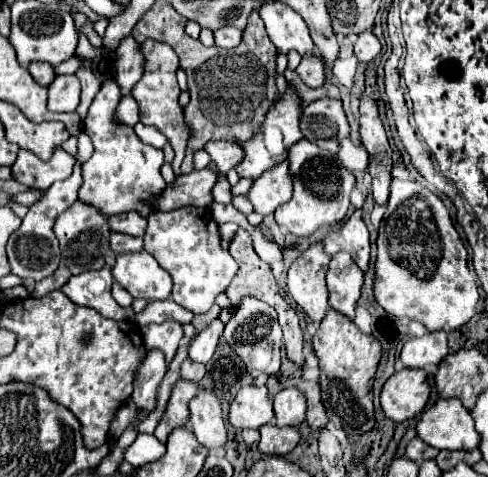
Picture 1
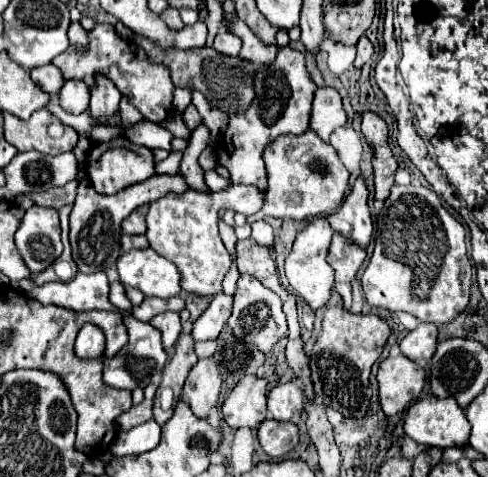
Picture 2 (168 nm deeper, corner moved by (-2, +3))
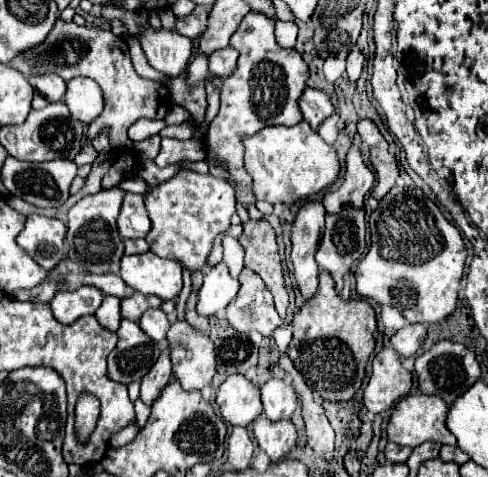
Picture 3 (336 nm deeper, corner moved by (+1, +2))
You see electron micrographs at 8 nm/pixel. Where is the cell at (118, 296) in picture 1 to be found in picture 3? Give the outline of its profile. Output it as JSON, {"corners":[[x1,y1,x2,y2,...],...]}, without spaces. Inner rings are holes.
{"corners":[[105,296,103,304,95,312,95,316,99,318,99,322,107,330,119,330,119,322,121,322,121,300,115,298,115,296]]}

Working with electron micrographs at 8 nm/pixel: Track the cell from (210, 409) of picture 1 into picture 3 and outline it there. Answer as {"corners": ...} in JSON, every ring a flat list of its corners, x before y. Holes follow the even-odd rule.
{"corners":[[187,322,171,324,167,332,173,374,183,390,203,390,215,376,215,348,209,336,195,332]]}

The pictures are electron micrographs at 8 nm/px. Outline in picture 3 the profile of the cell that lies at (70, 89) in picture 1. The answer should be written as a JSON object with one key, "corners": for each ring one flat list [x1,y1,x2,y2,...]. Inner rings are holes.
{"corners":[[73,78,67,82,65,104,73,118,83,124,95,120,103,110,103,96,99,86,91,78]]}

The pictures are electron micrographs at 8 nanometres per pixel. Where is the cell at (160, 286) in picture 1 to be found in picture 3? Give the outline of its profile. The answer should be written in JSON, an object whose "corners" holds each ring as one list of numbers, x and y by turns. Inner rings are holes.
{"corners":[[153,252,121,258,121,278,127,282,127,286,143,294,155,294,161,300,173,300,179,296,183,286,181,272,183,268,175,260,159,258]]}

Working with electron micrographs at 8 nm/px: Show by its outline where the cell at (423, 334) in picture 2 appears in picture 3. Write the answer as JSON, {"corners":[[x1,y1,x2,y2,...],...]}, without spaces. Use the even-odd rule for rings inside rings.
{"corners":[[409,324,391,336,391,346,401,356,415,356,427,336,427,324]]}

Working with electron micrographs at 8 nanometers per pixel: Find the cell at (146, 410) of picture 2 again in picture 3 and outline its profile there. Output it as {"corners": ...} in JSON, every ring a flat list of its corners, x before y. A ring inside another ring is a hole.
{"corners":[[129,422,123,430,119,430,119,432,115,432,115,434,111,436,109,444,111,444,113,448,119,448,119,446,129,444,135,436,137,436,137,426,135,426,135,422]]}

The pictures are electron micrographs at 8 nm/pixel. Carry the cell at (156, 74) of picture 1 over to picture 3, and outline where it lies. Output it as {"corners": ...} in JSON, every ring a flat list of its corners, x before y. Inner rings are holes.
{"corners":[[59,20,51,34,47,36,47,42,43,46,37,46,35,50,29,50,23,54,23,58,15,58,11,62,13,68,23,72,25,76,55,72,63,80,71,80,75,76,87,76,99,84,103,90,103,112,99,118,95,118,87,128,87,140,91,142,99,130,105,126,109,128,109,140,113,150,127,150,127,128,139,120,139,118,165,118,169,110,169,94,163,84,157,84,153,80,141,78,133,64,127,50,127,42,119,36,115,36,111,30,99,30,99,28,87,28,77,26,75,22,63,22]]}

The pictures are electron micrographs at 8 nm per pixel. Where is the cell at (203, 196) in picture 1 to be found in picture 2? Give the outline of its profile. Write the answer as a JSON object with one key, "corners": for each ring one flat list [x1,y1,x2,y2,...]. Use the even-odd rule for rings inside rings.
{"corners":[[154,175,146,181,134,183,122,189,116,195,100,195,94,191,88,179,82,179,78,185,78,195,74,201,74,209,70,213,70,243,72,243,72,257,82,273,104,271,108,265,114,265,120,257,120,223,128,213,144,203,152,203,166,193,184,193,188,189,182,175]]}

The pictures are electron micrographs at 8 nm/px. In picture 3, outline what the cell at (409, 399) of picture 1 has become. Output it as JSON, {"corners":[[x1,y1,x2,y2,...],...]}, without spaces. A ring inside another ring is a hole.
{"corners":[[383,348,373,360,373,372,365,388,363,404,369,412,387,412,399,398,407,396,413,386,413,376,403,368,399,354,393,348]]}

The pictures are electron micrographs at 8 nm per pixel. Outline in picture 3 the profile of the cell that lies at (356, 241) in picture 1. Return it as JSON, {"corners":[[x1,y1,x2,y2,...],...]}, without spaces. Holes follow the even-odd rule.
{"corners":[[351,146,349,154,347,154,347,168,345,168,341,186,327,192,323,198,323,206,325,206,327,214,339,214,347,206,363,210,365,194,371,190,373,182,375,182,375,176,361,160,359,148]]}

